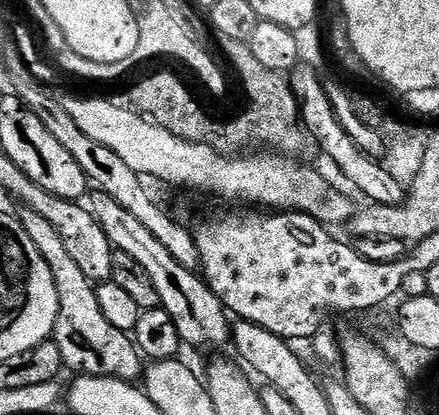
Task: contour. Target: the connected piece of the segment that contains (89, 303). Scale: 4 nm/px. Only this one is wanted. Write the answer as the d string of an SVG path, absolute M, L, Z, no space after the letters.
M28 210L22 213L19 219L23 230L27 230L31 242L35 242L35 247L39 249L39 254L43 254L43 262L51 266L51 278L55 278L59 310L51 339L59 346L59 354L63 354L65 368L73 371L73 374L83 376L106 376L116 380L140 381L143 376L143 357L137 351L132 335L123 330L115 330L115 326L107 322L103 309L99 307L95 284L83 274L82 267L72 260L55 226L51 226L51 222L47 222L47 218L43 218L40 214Z

